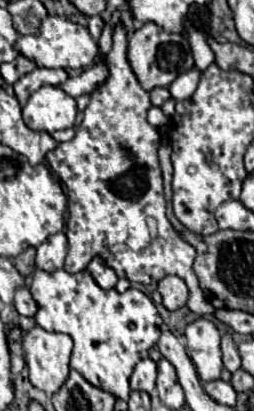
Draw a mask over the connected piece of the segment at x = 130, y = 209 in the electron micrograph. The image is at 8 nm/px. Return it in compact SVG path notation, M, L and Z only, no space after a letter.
M121 24L113 30L113 48L105 56L109 76L107 80L91 92L91 102L85 108L85 118L71 142L59 144L47 154L47 164L59 182L67 190L67 208L69 220L65 226L65 236L69 240L69 252L65 258L65 270L77 274L87 270L93 258L103 258L103 262L115 270L119 278L139 284L157 284L161 278L173 274L187 282L191 312L199 316L213 314L213 306L201 294L197 276L193 272L195 248L187 244L169 224L165 216L165 198L163 198L163 176L159 166L159 142L161 136L157 128L147 122L147 110L151 108L149 92L141 90L129 62L127 62L127 32Z

